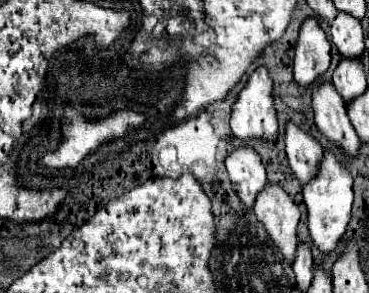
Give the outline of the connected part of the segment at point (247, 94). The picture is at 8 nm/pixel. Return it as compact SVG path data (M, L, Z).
M258 68L248 78L230 120L232 134L244 142L260 138L266 142L278 140L278 118L272 102L272 80L266 68Z

